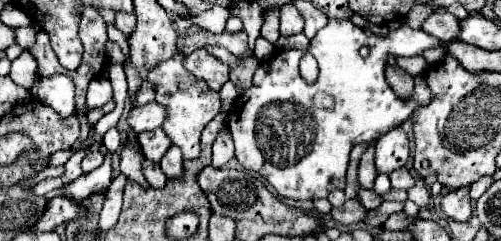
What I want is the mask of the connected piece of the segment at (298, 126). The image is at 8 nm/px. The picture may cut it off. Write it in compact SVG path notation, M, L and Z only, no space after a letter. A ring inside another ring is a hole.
M328 20L324 30L320 30L312 40L308 52L318 60L320 76L316 84L306 84L298 72L302 50L278 50L268 60L260 62L260 68L254 74L252 88L242 92L228 116L228 130L236 146L236 160L252 172L262 174L272 188L284 198L292 200L316 200L326 198L332 190L346 188L346 168L350 148L360 142L376 142L382 134L392 128L398 128L408 120L418 106L426 106L432 100L426 74L414 76L414 92L410 100L402 100L388 86L384 76L384 66L388 54L394 56L418 56L426 48L438 48L440 40L426 34L422 28L414 30L402 24L396 30L390 30L388 36L380 38L376 34L366 36L360 26L354 26L350 20ZM360 48L368 48L368 56L360 56Z

